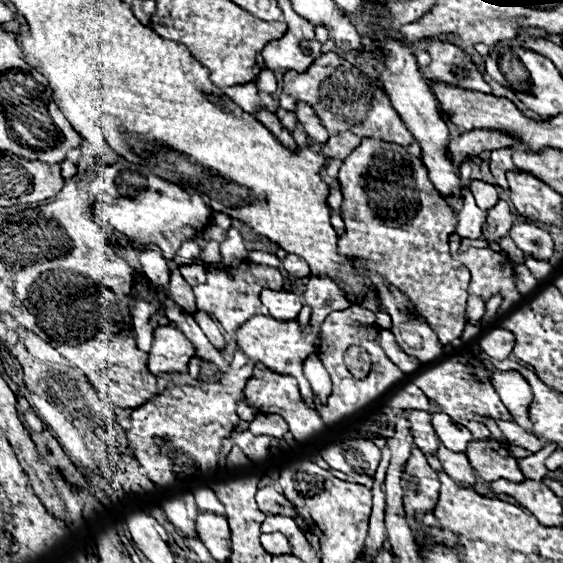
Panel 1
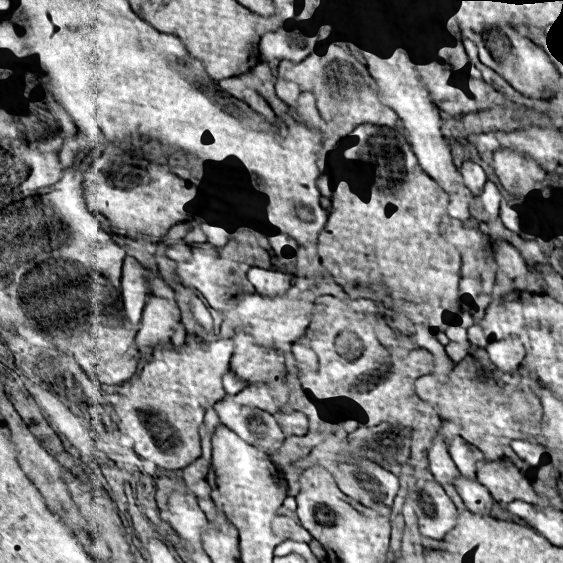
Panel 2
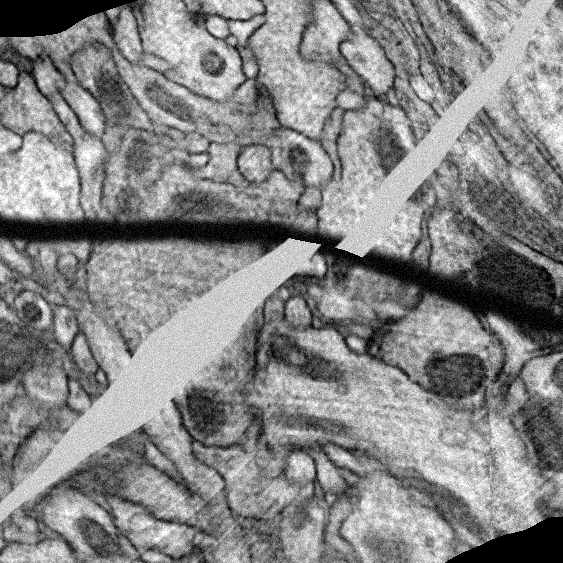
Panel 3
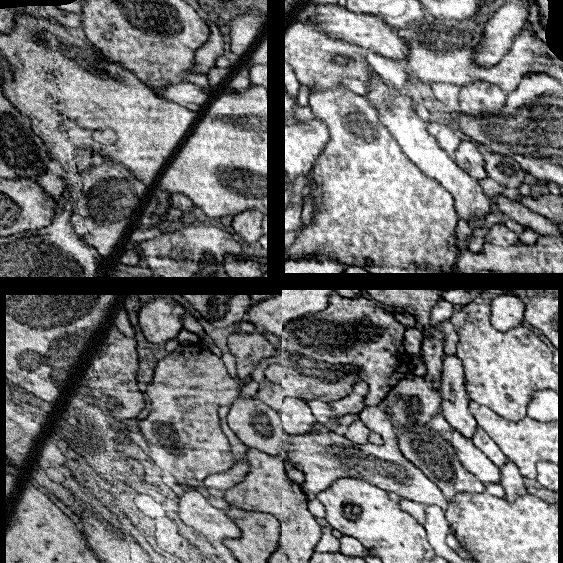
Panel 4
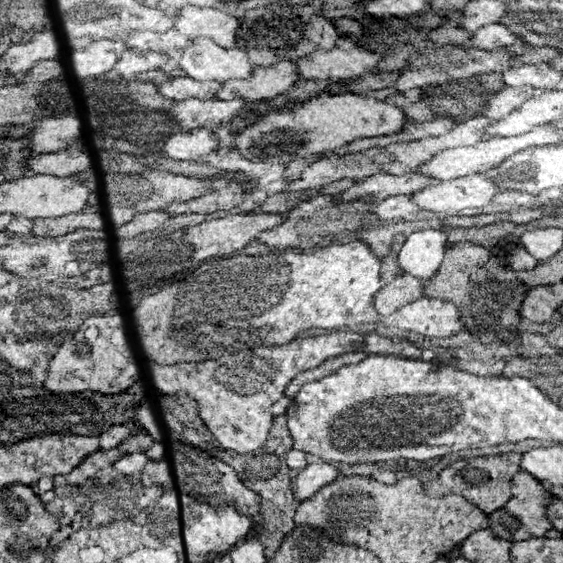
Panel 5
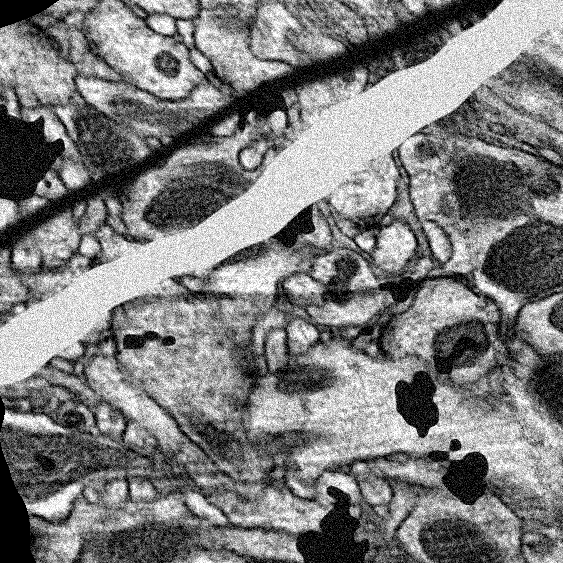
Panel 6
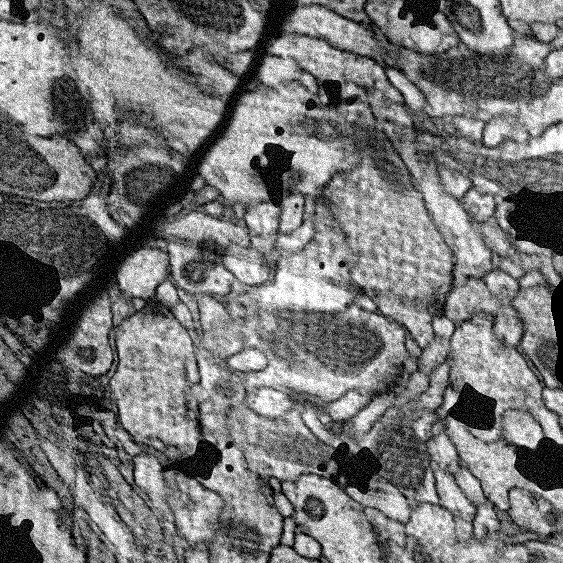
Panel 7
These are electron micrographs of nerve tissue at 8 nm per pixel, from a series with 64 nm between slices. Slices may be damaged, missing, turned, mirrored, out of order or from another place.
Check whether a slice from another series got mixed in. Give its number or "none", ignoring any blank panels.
5

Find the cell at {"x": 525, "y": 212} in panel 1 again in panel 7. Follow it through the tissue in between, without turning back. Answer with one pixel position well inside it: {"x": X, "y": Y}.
{"x": 499, "y": 130}

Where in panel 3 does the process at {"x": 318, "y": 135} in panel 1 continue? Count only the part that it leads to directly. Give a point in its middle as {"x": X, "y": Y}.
{"x": 275, "y": 459}

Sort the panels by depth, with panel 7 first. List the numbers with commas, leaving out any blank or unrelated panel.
7, 6, 4, 3, 2, 1

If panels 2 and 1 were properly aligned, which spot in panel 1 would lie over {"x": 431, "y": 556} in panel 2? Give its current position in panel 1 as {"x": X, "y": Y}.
{"x": 415, "y": 529}

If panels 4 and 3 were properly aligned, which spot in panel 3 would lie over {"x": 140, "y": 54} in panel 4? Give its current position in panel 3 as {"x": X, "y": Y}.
{"x": 407, "y": 511}

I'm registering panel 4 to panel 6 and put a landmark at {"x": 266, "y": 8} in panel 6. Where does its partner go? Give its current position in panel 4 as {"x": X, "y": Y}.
{"x": 255, "y": 560}

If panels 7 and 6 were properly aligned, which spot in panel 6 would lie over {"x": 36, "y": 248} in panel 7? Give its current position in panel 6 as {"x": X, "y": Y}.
{"x": 553, "y": 247}

